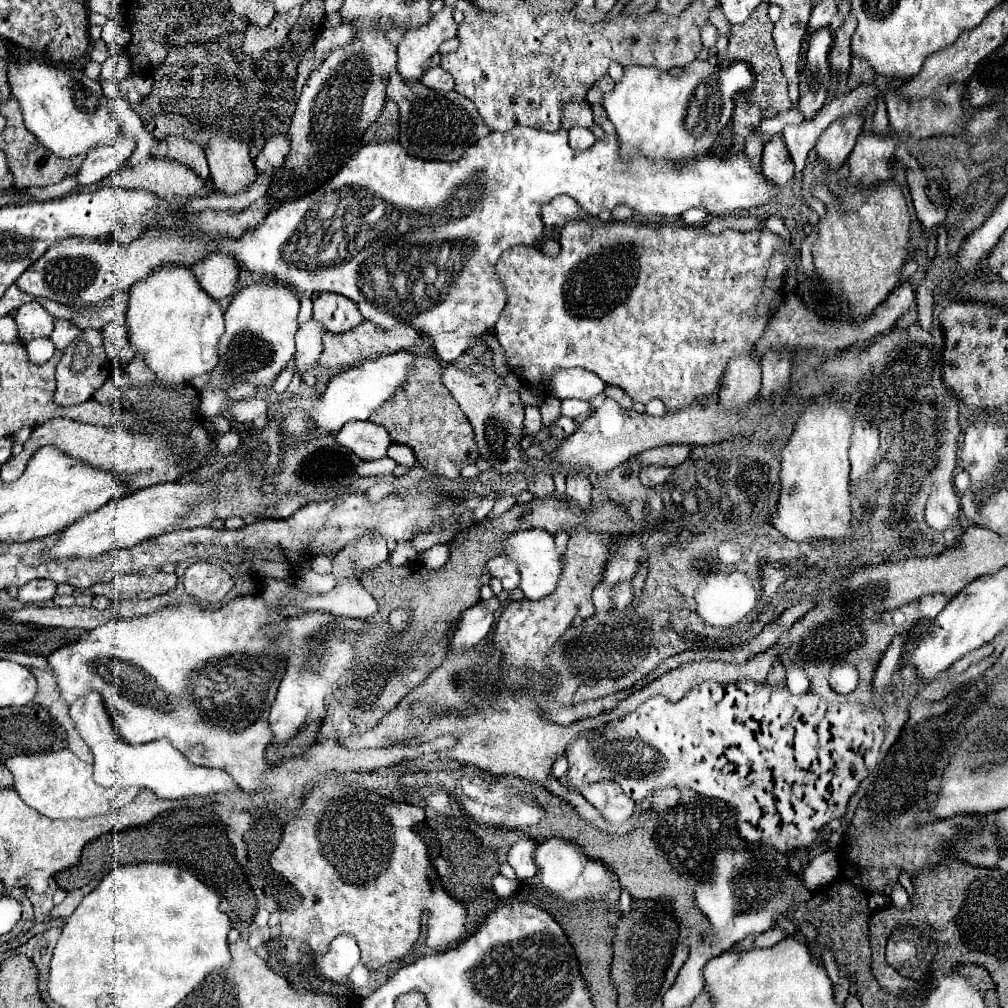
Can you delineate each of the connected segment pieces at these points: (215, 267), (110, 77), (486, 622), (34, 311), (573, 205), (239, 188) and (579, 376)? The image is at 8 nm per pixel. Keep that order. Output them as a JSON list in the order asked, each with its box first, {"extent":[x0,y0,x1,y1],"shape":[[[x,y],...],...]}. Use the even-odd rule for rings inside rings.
[{"extent":[191,254,239,300],"shape":[[[209,254],[199,264],[191,266],[199,286],[213,298],[223,300],[235,294],[237,278],[239,278],[239,264],[235,258],[225,254]]]},{"extent":[101,58,117,82],"shape":[[[107,58],[105,64],[103,64],[103,74],[101,74],[101,80],[105,82],[117,82],[117,74],[115,74],[115,58]]]},{"extent":[451,604,493,650],"shape":[[[475,604],[459,616],[459,628],[451,638],[451,650],[467,650],[479,644],[493,626],[493,614],[487,612],[481,604]]]},{"extent":[15,302,55,342],"shape":[[[29,302],[17,308],[15,322],[19,338],[23,342],[31,342],[35,338],[49,338],[55,326],[55,318],[39,302]]]},{"extent":[541,196,595,226],"shape":[[[557,196],[541,210],[543,224],[553,226],[565,226],[571,220],[595,220],[587,210],[583,210],[571,196]]]},{"extent":[205,132,257,194],"shape":[[[221,132],[211,138],[205,154],[211,170],[211,182],[221,194],[243,194],[257,180],[257,170],[249,158],[245,142],[233,140],[229,134]]]},{"extent":[551,368,607,400],"shape":[[[569,368],[569,370],[557,370],[553,374],[551,394],[559,400],[565,400],[565,398],[591,400],[593,396],[601,394],[605,386],[607,384],[593,372],[583,368]]]}]

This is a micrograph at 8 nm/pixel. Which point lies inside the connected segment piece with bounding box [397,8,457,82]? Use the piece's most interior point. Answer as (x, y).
(418, 45)

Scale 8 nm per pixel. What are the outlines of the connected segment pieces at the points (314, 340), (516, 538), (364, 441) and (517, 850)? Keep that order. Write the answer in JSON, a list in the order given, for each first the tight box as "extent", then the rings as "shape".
[{"extent":[293,318,325,374],"shape":[[[313,318],[297,330],[295,356],[293,356],[293,364],[295,364],[293,370],[297,374],[305,374],[305,372],[313,370],[319,354],[323,352],[323,344],[321,344],[323,332],[325,332],[325,326]]]},{"extent":[501,530,563,600],"shape":[[[519,530],[513,532],[509,536],[505,536],[501,540],[501,554],[511,558],[513,562],[517,562],[521,580],[519,580],[519,588],[523,590],[523,594],[529,600],[541,600],[545,596],[549,596],[555,590],[555,584],[561,576],[563,564],[561,564],[561,556],[555,550],[553,544],[553,536],[545,530]]]},{"extent":[335,422,391,460],"shape":[[[347,422],[335,438],[341,446],[351,448],[361,460],[385,458],[391,444],[389,432],[373,422]]]},{"extent":[509,838,537,880],"shape":[[[521,838],[519,842],[515,842],[511,846],[509,864],[517,872],[519,880],[527,880],[527,878],[535,876],[535,872],[537,872],[537,866],[535,866],[535,860],[533,860],[535,848],[537,848],[537,844],[529,838]]]}]

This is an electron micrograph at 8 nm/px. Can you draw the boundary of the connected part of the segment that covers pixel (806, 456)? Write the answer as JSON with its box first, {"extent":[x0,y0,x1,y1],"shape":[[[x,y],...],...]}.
{"extent":[771,404,851,542],"shape":[[[841,404],[813,406],[801,414],[783,450],[781,496],[771,524],[789,540],[809,542],[823,538],[843,538],[851,522],[849,492],[849,446],[851,416]]]}

